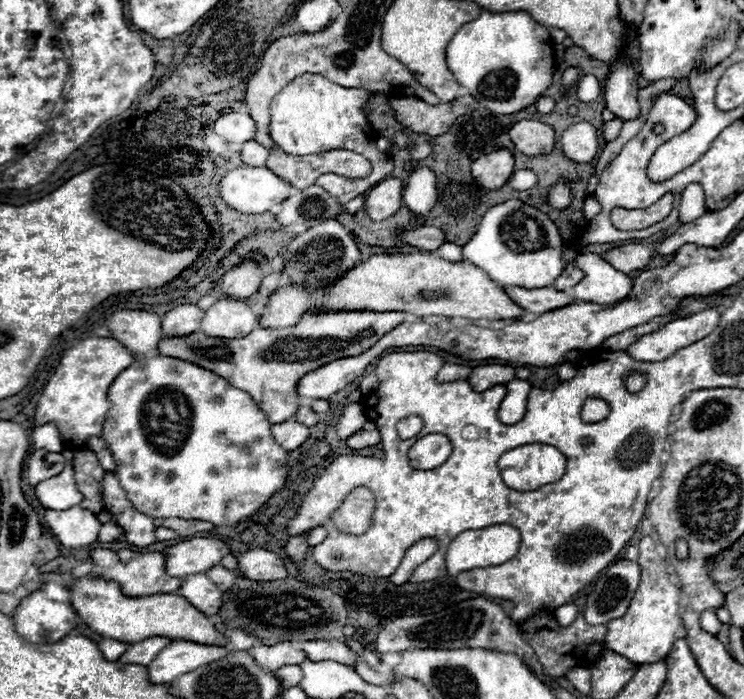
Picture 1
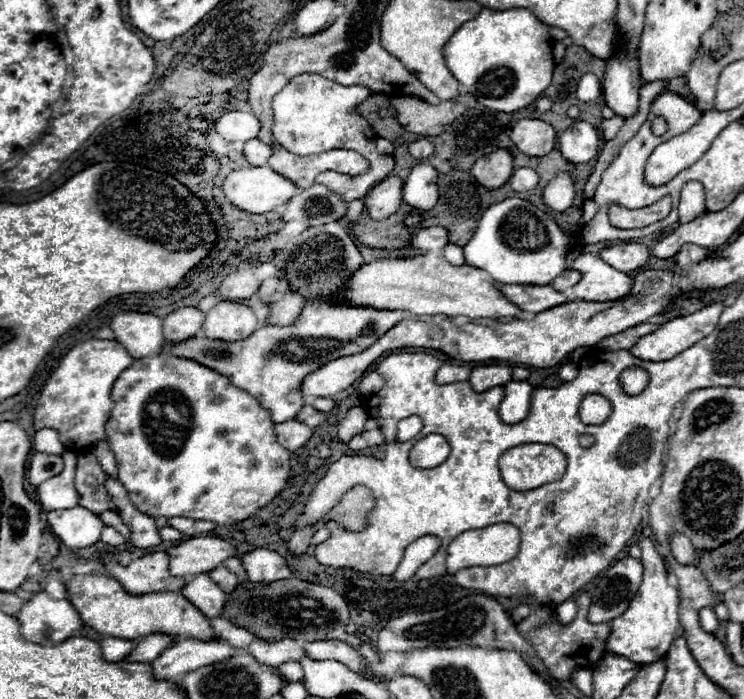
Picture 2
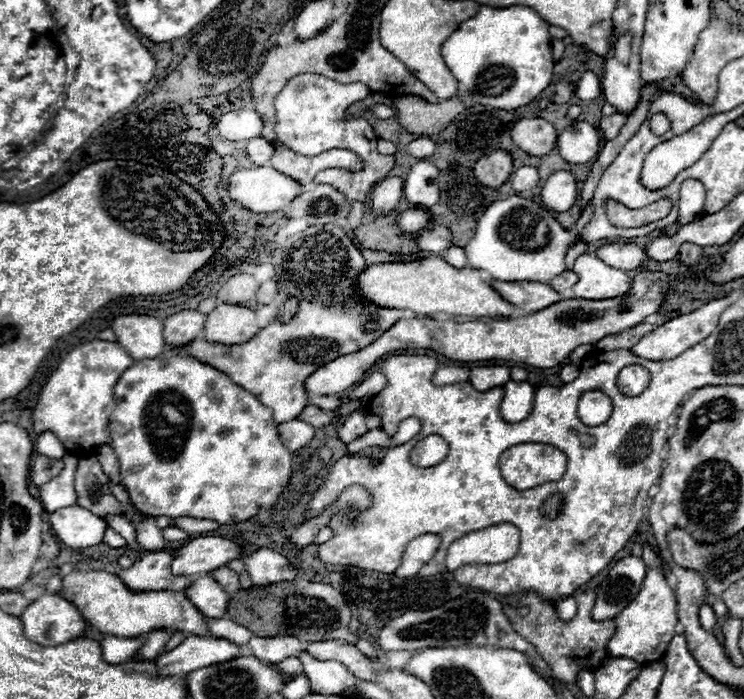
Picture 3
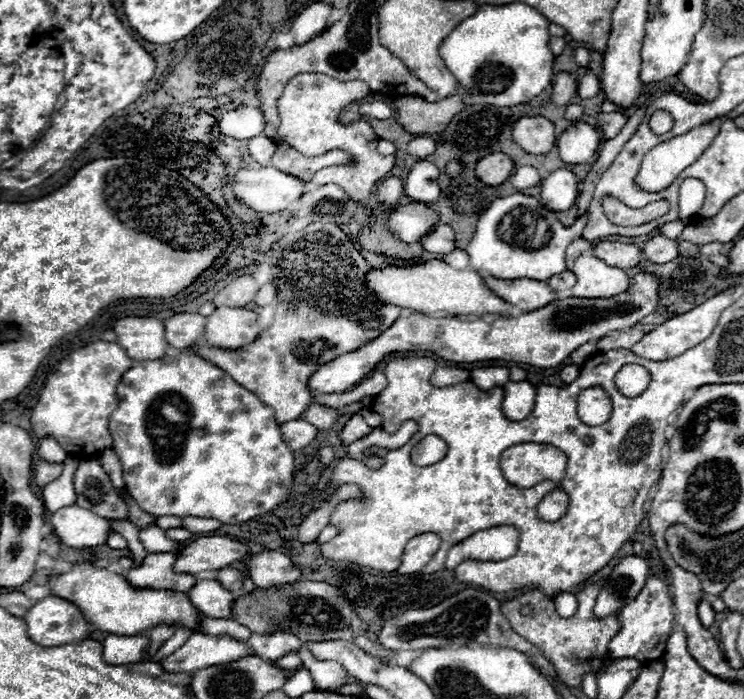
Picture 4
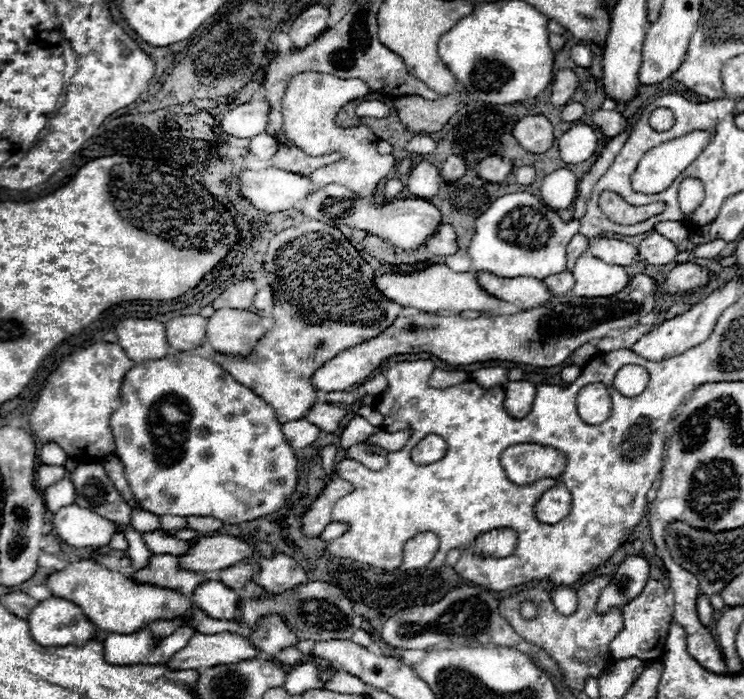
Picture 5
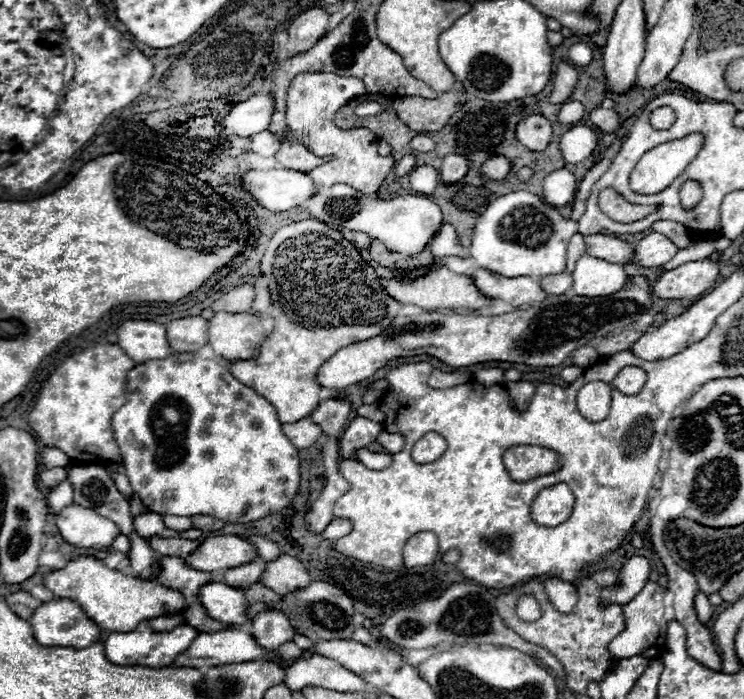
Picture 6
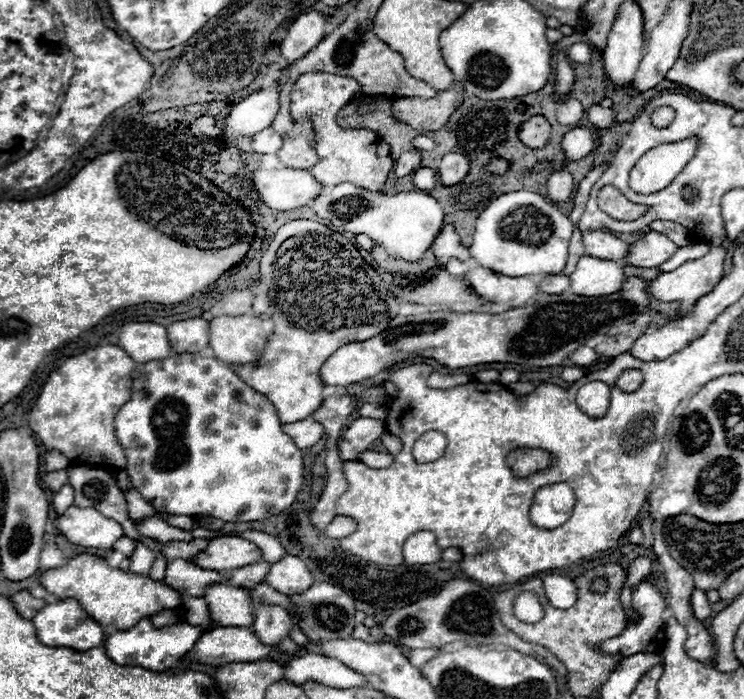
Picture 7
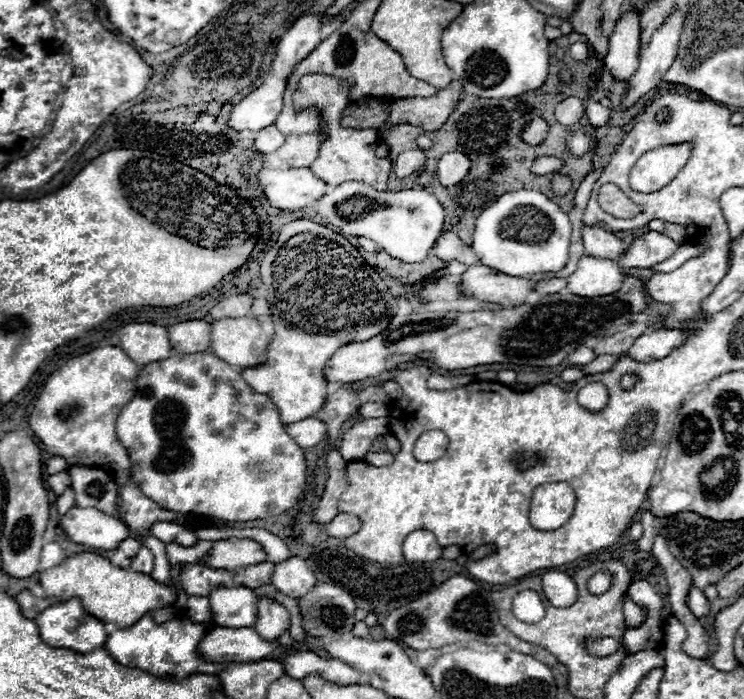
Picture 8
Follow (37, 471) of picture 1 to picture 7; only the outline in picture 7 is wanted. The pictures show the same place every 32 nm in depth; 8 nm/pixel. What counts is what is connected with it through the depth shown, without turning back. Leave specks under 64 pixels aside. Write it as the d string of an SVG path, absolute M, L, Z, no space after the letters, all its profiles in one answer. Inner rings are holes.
M58 470L58 472L44 472L42 474L42 486L58 492L64 484L68 484L68 472L66 470Z

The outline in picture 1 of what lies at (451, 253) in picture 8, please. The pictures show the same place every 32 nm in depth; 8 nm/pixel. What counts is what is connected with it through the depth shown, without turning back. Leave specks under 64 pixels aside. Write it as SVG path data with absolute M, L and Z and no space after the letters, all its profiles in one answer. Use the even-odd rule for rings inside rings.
M414 224L414 228L406 230L402 240L410 246L416 246L420 250L426 250L426 252L436 252L442 244L446 244L446 234L444 230L440 228L430 228L430 226L420 226L420 224Z

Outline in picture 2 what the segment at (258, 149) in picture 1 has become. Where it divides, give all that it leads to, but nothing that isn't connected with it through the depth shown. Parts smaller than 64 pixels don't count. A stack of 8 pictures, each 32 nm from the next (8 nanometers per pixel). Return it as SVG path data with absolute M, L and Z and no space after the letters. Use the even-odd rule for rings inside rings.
M252 138L252 140L248 140L246 146L244 146L244 156L246 156L246 160L248 160L252 166L256 166L256 164L268 164L268 158L272 156L272 146L264 144L264 142L258 140L258 138Z

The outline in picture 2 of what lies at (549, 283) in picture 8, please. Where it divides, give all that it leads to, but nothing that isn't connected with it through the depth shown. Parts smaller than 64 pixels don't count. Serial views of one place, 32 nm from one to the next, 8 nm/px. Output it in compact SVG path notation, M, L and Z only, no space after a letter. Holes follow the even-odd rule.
M566 270L556 280L552 280L550 286L556 288L556 290L560 290L560 292L564 292L566 288L572 288L574 284L578 284L578 280L580 280L580 274L576 270Z

